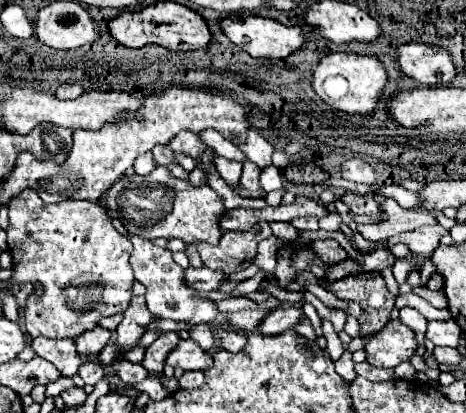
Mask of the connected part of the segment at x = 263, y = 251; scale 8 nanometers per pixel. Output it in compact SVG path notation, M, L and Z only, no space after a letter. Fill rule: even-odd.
M268 237L258 245L258 253L252 259L256 267L260 267L266 273L274 273L276 267L276 251L278 251L278 237Z

